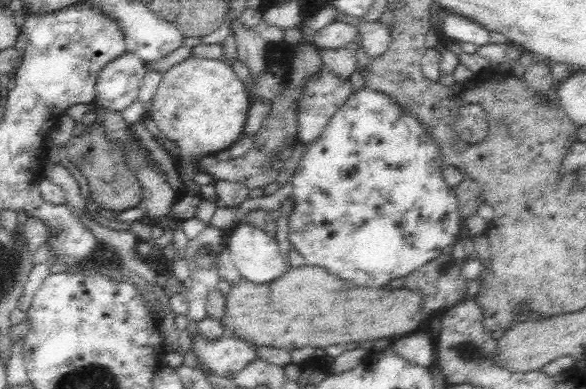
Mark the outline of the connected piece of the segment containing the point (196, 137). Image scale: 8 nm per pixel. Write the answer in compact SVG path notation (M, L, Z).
M195 56L189 58L162 73L157 93L146 112L155 120L160 132L175 141L181 151L177 170L184 184L183 191L200 195L199 185L194 181L195 171L199 170L197 163L207 155L227 150L242 136L251 105L245 86L229 65Z

